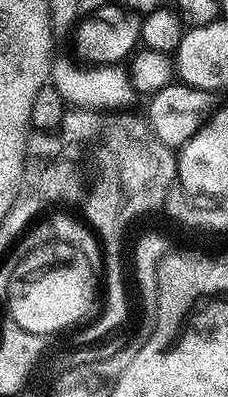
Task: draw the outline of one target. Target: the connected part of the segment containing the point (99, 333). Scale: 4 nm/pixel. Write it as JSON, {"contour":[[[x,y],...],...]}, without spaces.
{"contour":[[[88,109],[66,110],[56,131],[30,134],[25,149],[25,157],[33,157],[31,161],[35,161],[35,191],[41,191],[41,199],[55,199],[55,209],[68,209],[80,216],[89,230],[96,235],[105,256],[105,312],[94,323],[84,324],[86,344],[89,345],[104,340],[109,335],[108,331],[119,326],[121,318],[125,315],[125,271],[121,268],[121,246],[125,243],[125,234],[128,233],[129,226],[140,215],[145,215],[156,207],[164,208],[170,198],[169,190],[172,187],[174,189],[178,182],[177,156],[174,148],[157,138],[154,128],[144,118],[136,119],[133,115],[125,114],[129,113]]]}

